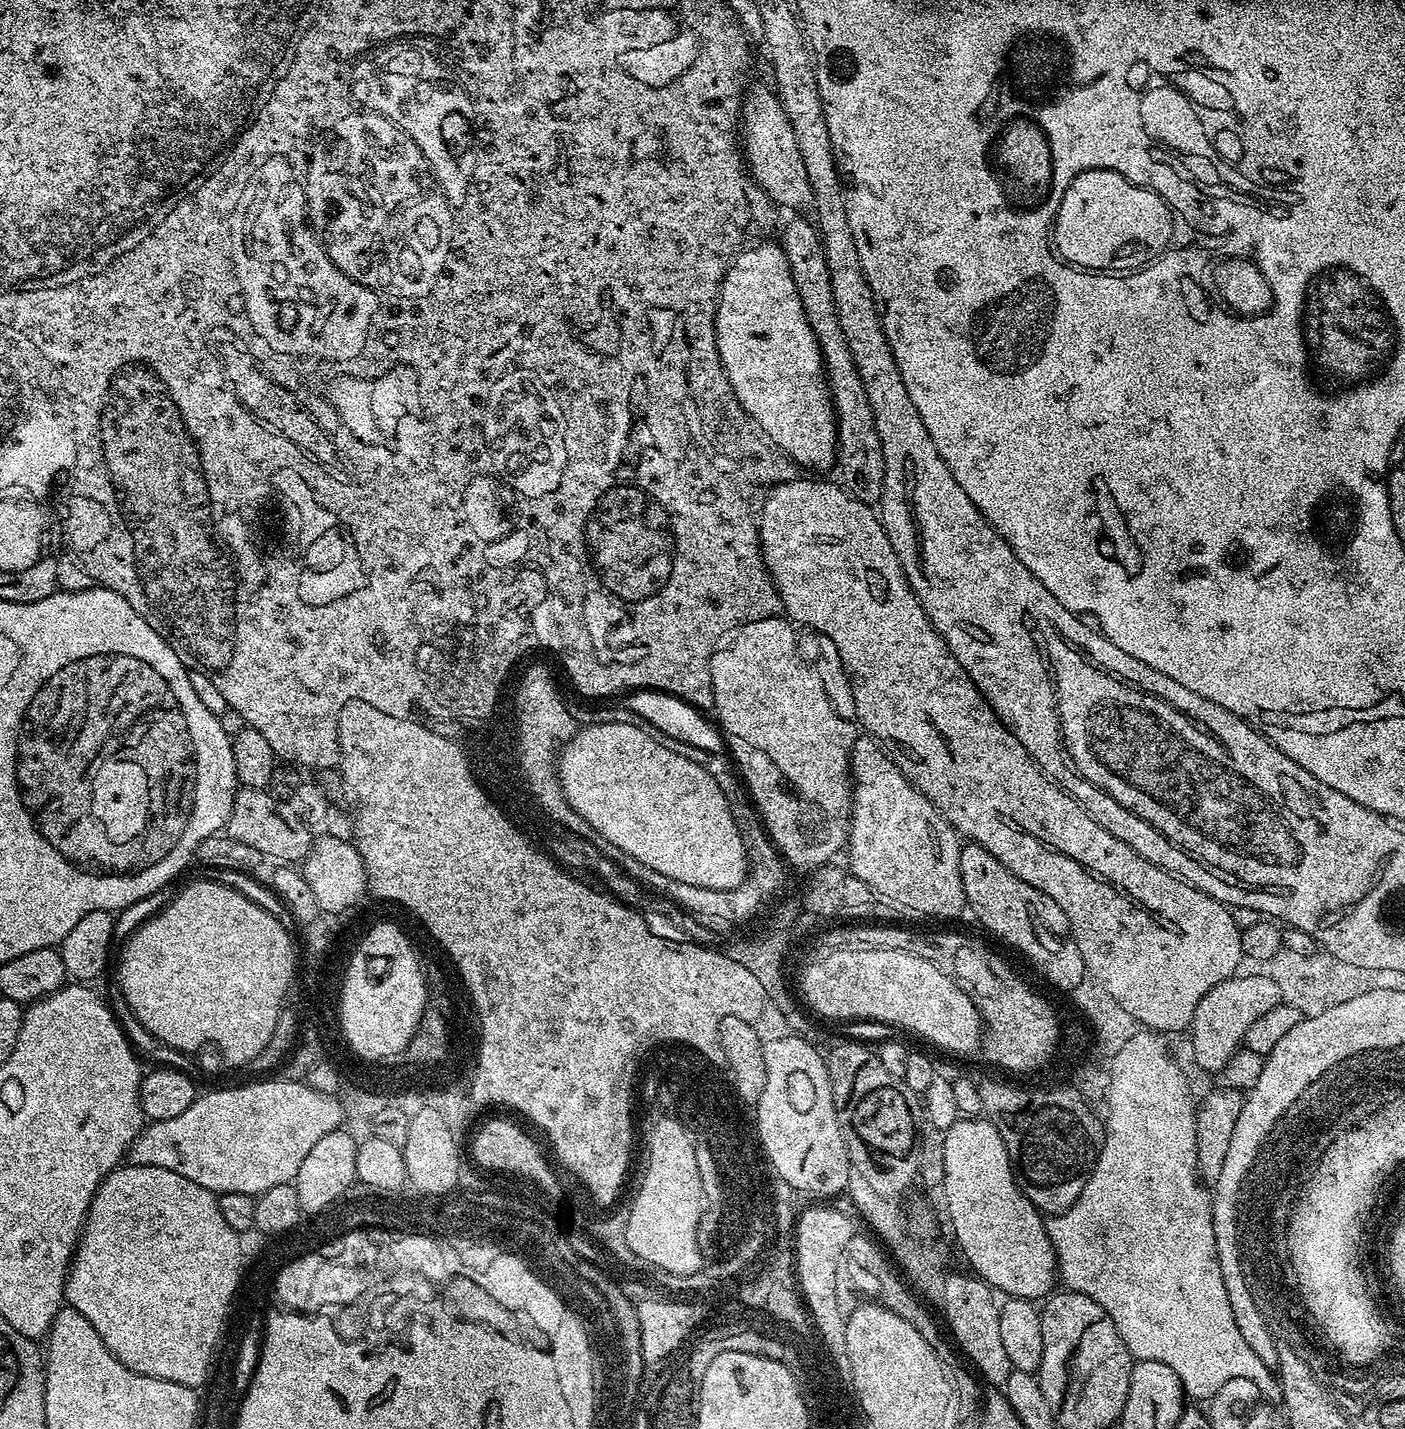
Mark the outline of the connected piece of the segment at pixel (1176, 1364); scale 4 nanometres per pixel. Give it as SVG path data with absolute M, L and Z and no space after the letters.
M1124 1052L1119 1053L1119 1059L1115 1062L1115 1071L1112 1075L1112 1085L1115 1086L1117 1093L1123 1094L1126 1099L1116 1098L1113 1102L1113 1114L1110 1117L1110 1124L1104 1133L1104 1145L1100 1148L1100 1157L1097 1158L1096 1164L1092 1167L1092 1172L1086 1177L1086 1186L1082 1186L1082 1194L1078 1194L1078 1198L1074 1202L1074 1206L1070 1206L1065 1212L1060 1212L1057 1216L1051 1217L1047 1221L1046 1227L1048 1229L1048 1237L1052 1243L1052 1248L1056 1251L1056 1270L1058 1273L1058 1280L1067 1291L1077 1292L1078 1294L1088 1295L1098 1302L1102 1309L1106 1310L1110 1318L1113 1319L1114 1326L1117 1327L1117 1332L1122 1336L1123 1342L1129 1348L1130 1354L1136 1360L1149 1360L1150 1362L1166 1362L1166 1366L1170 1366L1170 1370L1174 1370L1174 1374L1178 1374L1178 1378L1182 1382L1185 1393L1189 1397L1192 1396L1196 1400L1204 1400L1203 1402L1211 1401L1214 1394L1218 1394L1218 1390L1222 1390L1222 1386L1226 1386L1226 1382L1234 1382L1234 1378L1246 1378L1246 1382L1256 1391L1261 1392L1265 1396L1263 1398L1269 1405L1276 1406L1281 1403L1280 1382L1277 1373L1273 1369L1268 1368L1258 1354L1254 1354L1254 1350L1250 1350L1250 1345L1242 1338L1241 1332L1238 1331L1238 1326L1234 1326L1234 1313L1230 1311L1230 1298L1226 1298L1226 1282L1222 1282L1222 1270L1216 1261L1216 1247L1214 1246L1214 1224L1212 1222L1212 1201L1210 1199L1210 1192L1204 1184L1201 1183L1198 1171L1196 1168L1196 1154L1195 1154L1195 1120L1197 1105L1192 1104L1192 1096L1188 1093L1188 1080L1186 1072L1183 1067L1178 1071L1172 1072L1172 1068L1168 1068L1168 1064L1164 1064L1164 1068L1144 1068L1144 1064L1140 1064L1140 1068L1136 1068L1136 1064L1128 1064L1128 1056L1124 1056Z

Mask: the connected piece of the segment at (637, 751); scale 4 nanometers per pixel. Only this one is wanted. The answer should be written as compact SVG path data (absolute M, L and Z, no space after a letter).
M585 724L573 735L572 739L560 749L558 753L558 779L561 790L568 804L584 821L596 832L597 837L608 844L613 844L620 852L625 852L632 860L637 860L644 868L656 872L657 877L673 880L674 882L686 882L686 886L705 887L706 890L722 891L739 886L748 874L748 858L744 849L742 838L739 836L738 826L731 816L730 806L723 797L722 792L715 784L713 778L706 769L681 754L666 750L661 741L650 733L643 733L636 726L616 724Z

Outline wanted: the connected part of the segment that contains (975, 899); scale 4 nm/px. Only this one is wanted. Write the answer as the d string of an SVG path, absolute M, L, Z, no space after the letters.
M975 842L960 849L960 873L967 907L972 908L980 924L988 932L1001 936L1012 948L1017 948L1050 983L1070 994L1078 982L1086 978L1082 954L1070 934L1059 936L1052 928L1067 929L1062 906L1034 886L1018 878L989 850Z

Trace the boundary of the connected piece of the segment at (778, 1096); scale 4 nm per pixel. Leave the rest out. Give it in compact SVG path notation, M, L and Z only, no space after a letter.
M785 1034L786 1036L776 1036L772 1041L768 1040L764 1045L764 1054L766 1062L766 1086L762 1092L760 1101L757 1104L755 1117L755 1133L758 1137L759 1147L762 1149L763 1155L766 1157L770 1168L776 1172L778 1176L785 1180L792 1190L797 1193L809 1192L812 1196L836 1196L848 1184L848 1172L850 1176L850 1165L848 1163L848 1151L844 1145L844 1139L840 1133L840 1127L836 1121L836 1107L832 1101L832 1084L828 1081L828 1065L825 1057L816 1053L816 1048L811 1039L804 1039L795 1034Z

